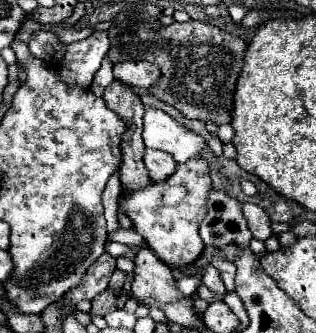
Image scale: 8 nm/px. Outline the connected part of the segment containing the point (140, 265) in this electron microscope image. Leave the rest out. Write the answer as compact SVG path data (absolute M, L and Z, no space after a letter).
M144 246L134 256L134 282L132 282L132 296L136 296L138 302L146 306L164 308L170 302L186 300L186 296L176 288L176 282L172 278L172 272L162 260L156 258L156 254Z

